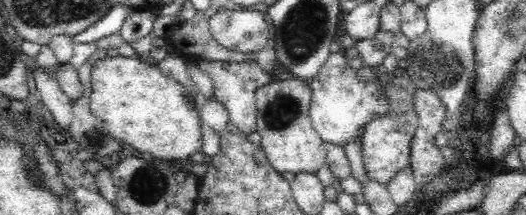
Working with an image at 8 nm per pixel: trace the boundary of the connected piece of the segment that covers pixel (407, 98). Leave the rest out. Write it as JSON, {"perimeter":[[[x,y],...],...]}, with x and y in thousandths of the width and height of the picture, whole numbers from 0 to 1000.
{"perimeter":[[[757,312],[741,349],[741,381],[734,405],[741,479],[740,530],[700,577],[688,623],[688,730],[700,833],[736,865],[755,800],[779,772],[779,670],[797,567],[787,502],[795,414],[772,321]]]}

